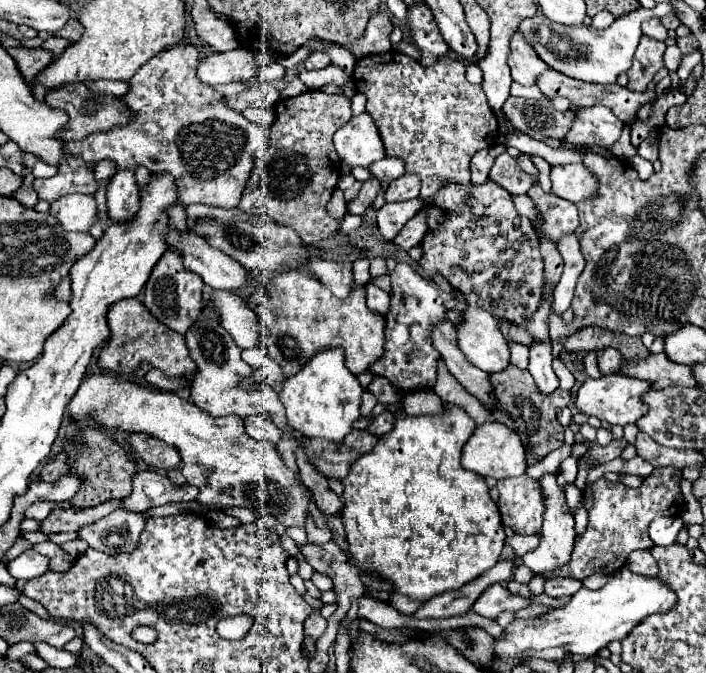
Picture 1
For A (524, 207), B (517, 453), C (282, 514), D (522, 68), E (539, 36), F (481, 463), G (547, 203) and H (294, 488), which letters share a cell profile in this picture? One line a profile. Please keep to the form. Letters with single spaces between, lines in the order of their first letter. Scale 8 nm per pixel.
A
B F
C H
D
E
G

